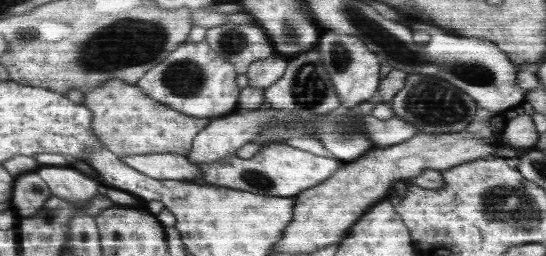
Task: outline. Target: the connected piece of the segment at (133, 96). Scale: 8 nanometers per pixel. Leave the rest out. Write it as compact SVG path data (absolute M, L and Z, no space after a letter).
M112 80L85 93L84 107L91 109L95 120L92 128L104 148L119 156L143 154L179 154L187 156L196 135L210 125L209 119L184 115L151 99L141 88Z

